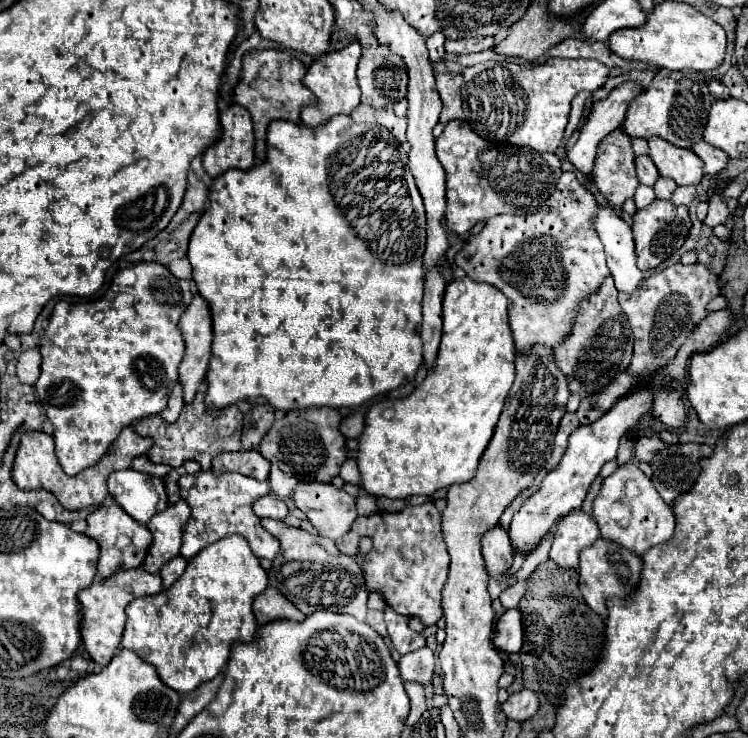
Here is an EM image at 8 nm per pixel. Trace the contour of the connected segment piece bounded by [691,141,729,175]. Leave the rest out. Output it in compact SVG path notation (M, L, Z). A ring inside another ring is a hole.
M705 141L695 143L695 147L691 147L691 149L693 149L693 153L697 153L703 159L705 173L709 173L709 175L721 173L729 163L729 155L725 151L717 149L717 147L713 147L713 145L705 143Z

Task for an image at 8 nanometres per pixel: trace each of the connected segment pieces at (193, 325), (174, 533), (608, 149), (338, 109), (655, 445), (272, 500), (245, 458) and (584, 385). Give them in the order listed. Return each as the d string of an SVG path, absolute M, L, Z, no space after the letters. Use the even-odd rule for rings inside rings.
M199 293L193 297L191 305L181 317L179 331L185 341L185 355L183 363L179 365L179 383L183 383L185 389L185 403L191 403L199 383L207 375L213 343L211 307Z
M181 499L175 505L169 505L167 511L161 511L147 523L147 529L153 533L153 543L147 551L143 569L159 573L159 569L173 557L179 555L183 543L183 531L191 517L191 507Z
M619 129L609 133L597 149L597 159L593 167L593 177L595 177L599 191L611 201L615 209L619 209L627 199L631 199L639 187L639 179L635 171L635 155L631 155L631 143L627 143L627 139L629 137Z
M349 43L345 49L331 51L323 59L317 59L307 69L307 75L303 77L303 83L317 97L317 105L315 107L305 107L301 111L303 125L307 125L311 129L317 129L317 127L325 125L335 115L351 115L351 111L361 103L361 89L357 85L357 75L355 75L357 65L359 65L359 57L361 57L359 43Z
M659 433L651 435L651 437L637 437L637 443L635 443L635 457L639 461L647 461L651 463L651 459L659 453L667 449L667 443L659 437Z
M265 495L265 497L259 497L255 503L253 503L253 511L259 519L285 519L287 515L287 505L283 499L279 497L273 497L273 495Z
M237 451L237 453L221 453L213 459L213 473L223 475L225 471L237 471L241 475L267 481L271 463L257 451Z
M609 275L603 281L603 287L587 303L583 303L583 311L579 311L571 339L563 341L559 345L559 353L555 353L557 367L565 375L571 395L579 395L581 399L595 395L605 389L617 373L625 371L633 353L631 339L633 335L627 317L617 303L617 289Z

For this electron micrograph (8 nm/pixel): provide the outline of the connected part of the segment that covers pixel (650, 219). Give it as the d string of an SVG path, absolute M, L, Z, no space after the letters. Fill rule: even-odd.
M655 199L649 207L637 211L633 215L633 237L637 247L637 263L641 271L651 271L657 265L661 265L665 259L669 259L687 239L691 229L689 209L685 205L673 205L671 201L659 201Z

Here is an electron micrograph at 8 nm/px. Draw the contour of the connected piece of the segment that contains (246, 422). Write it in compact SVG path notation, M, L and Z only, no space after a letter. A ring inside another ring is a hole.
M255 405L251 413L243 417L243 449L259 449L261 439L275 423L275 409L271 405Z

